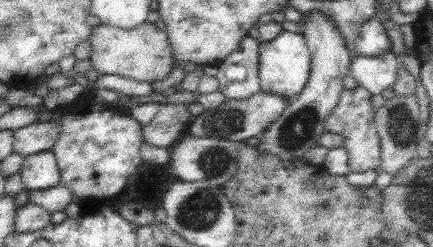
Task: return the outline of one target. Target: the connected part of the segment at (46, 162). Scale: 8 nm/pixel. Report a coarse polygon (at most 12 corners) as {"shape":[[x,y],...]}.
{"shape":[[53,150],[28,155],[24,187],[44,190],[61,180]]}

